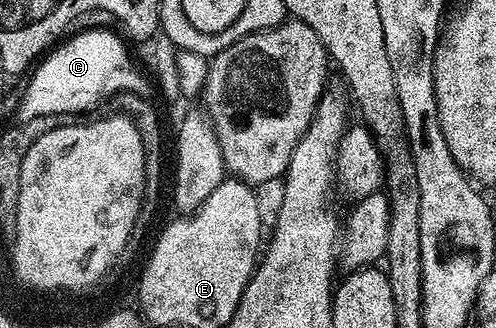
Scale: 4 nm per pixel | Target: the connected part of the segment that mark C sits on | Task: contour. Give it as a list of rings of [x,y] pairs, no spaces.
[[[91,29],[77,34],[64,46],[58,44],[34,68],[34,75],[30,79],[17,107],[16,120],[20,123],[30,121],[39,116],[53,115],[81,115],[99,103],[103,104],[118,92],[132,91],[136,95],[150,96],[153,85],[150,78],[130,59],[129,53],[120,37],[105,29]]]

